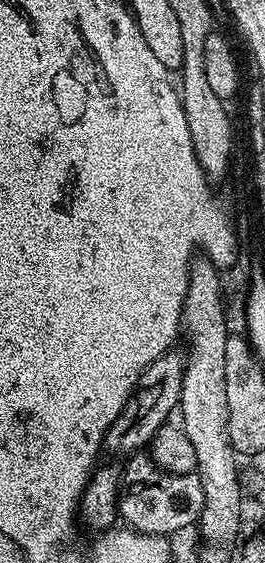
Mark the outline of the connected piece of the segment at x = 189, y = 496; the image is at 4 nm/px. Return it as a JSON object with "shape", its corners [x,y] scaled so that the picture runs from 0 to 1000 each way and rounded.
{"shape":[[[555,806],[506,808],[460,826],[445,915],[475,936],[506,938],[513,945],[642,954],[645,945],[675,945],[717,931],[725,936],[747,925],[770,892],[747,842],[619,842]]]}

